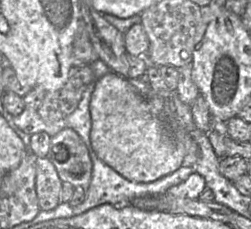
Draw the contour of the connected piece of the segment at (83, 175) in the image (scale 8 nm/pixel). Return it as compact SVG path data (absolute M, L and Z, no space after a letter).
M65 128L51 137L49 160L55 166L63 183L88 190L93 164L81 137L71 128Z

